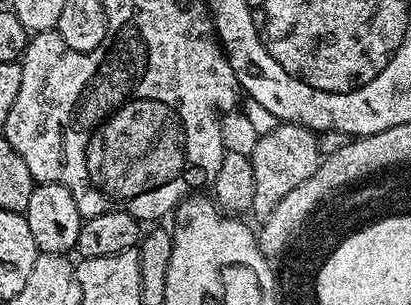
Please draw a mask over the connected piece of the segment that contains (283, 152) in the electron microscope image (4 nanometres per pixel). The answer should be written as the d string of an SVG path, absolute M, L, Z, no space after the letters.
M279 123L268 134L258 136L255 141L248 154L254 172L255 207L273 207L289 190L294 190L296 186L307 181L318 169L322 158L318 150L317 135L300 124Z

